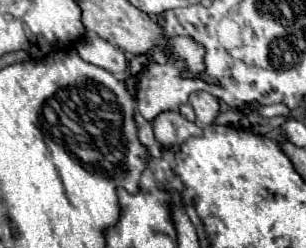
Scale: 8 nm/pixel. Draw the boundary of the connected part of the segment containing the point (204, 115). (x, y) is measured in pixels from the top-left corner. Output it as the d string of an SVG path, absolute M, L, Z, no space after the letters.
M199 91L189 97L189 103L193 105L199 123L203 123L203 125L215 123L215 117L219 115L219 99L217 97L213 97L207 91Z

